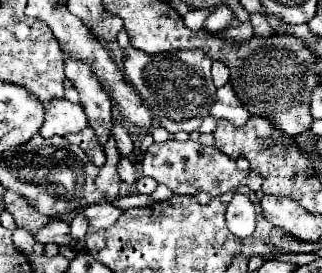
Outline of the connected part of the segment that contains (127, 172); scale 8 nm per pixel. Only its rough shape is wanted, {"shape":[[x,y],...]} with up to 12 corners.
{"shape":[[121,157],[117,173],[121,181],[131,183],[137,179],[135,165]]}

